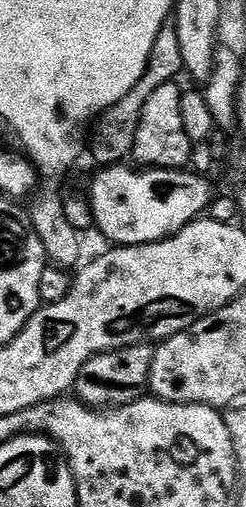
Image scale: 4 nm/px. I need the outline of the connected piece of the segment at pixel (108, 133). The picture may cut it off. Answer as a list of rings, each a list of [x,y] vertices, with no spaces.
[[[169,19],[158,31],[158,39],[154,39],[154,47],[150,51],[150,59],[142,79],[118,99],[109,109],[96,118],[90,129],[90,149],[92,145],[92,157],[97,161],[97,166],[107,167],[127,162],[132,155],[134,147],[134,135],[138,135],[138,123],[142,119],[142,107],[146,107],[146,99],[158,91],[167,81],[176,81],[184,73],[182,63],[182,47],[178,43],[178,31],[175,20]]]

